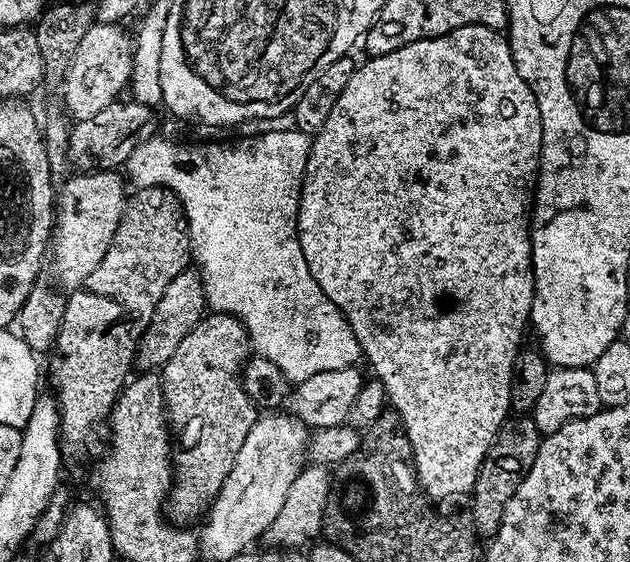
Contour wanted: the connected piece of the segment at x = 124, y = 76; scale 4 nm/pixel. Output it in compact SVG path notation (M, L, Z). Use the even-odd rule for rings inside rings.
M95 22L88 33L84 33L84 41L80 41L72 57L60 90L63 99L61 102L75 120L96 117L100 109L115 103L121 96L118 94L127 90L134 69L134 52L131 36L125 35L120 28L118 23Z

